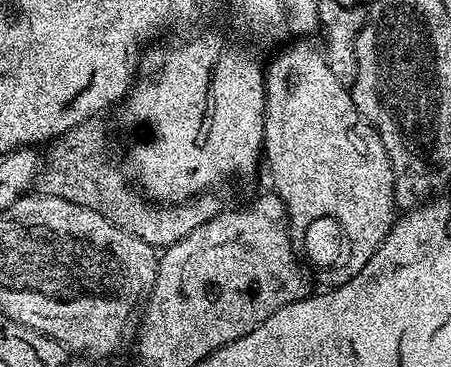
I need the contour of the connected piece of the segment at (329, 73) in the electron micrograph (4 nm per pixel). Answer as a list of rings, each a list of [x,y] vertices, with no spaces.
[[[296,42],[288,47],[292,46],[293,48],[286,49],[285,52],[282,53],[272,65],[267,65],[266,71],[264,73],[264,150],[262,156],[266,161],[266,168],[268,164],[269,174],[272,175],[272,184],[270,184],[271,191],[275,192],[277,196],[282,198],[285,208],[288,209],[288,232],[292,235],[293,245],[298,246],[299,251],[302,253],[303,259],[306,261],[306,264],[306,259],[308,259],[308,264],[313,268],[314,271],[332,272],[331,283],[333,285],[345,284],[346,282],[350,282],[350,278],[354,278],[354,274],[358,274],[358,270],[362,270],[362,266],[366,266],[366,262],[370,262],[370,258],[374,258],[374,250],[378,250],[378,246],[382,246],[382,242],[386,238],[386,234],[398,219],[398,209],[396,207],[396,199],[394,198],[394,174],[392,173],[392,167],[390,166],[390,158],[386,154],[386,146],[382,146],[382,142],[378,138],[376,131],[373,130],[371,126],[369,126],[369,124],[360,117],[358,110],[352,101],[351,91],[349,91],[349,89],[342,82],[338,82],[338,78],[334,78],[334,70],[330,70],[328,61],[324,59],[323,55],[321,55],[317,49],[315,52],[315,50],[308,45],[308,42]]]

